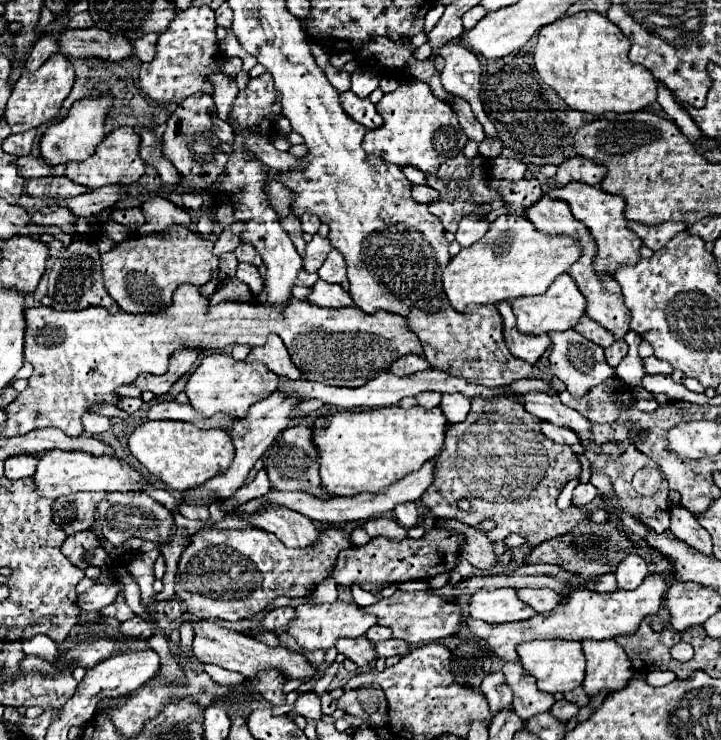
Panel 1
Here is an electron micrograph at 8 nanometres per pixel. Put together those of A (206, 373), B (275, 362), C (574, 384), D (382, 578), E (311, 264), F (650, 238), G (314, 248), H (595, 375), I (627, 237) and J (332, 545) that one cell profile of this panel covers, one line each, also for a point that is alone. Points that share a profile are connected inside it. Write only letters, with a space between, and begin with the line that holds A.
A
B
C H
D
E G
F
I
J

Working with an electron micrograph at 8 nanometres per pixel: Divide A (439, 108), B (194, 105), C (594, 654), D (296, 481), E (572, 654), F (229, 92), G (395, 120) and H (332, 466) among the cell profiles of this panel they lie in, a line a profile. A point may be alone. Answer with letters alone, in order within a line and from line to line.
A G
B
C
D
E
F
H

